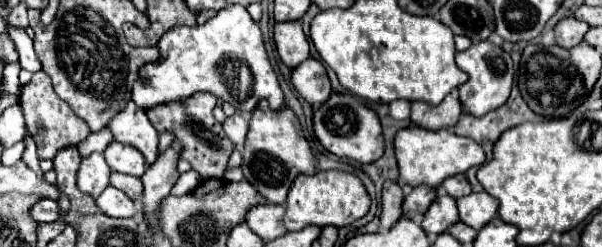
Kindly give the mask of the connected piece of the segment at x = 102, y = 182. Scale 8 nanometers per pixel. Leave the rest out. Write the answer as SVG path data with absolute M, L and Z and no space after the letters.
M95 152L89 158L81 160L81 168L77 174L79 190L97 198L109 186L109 176L111 176L111 168L107 166L103 154Z

